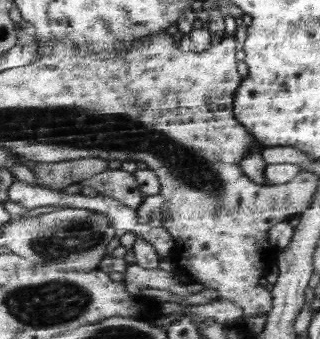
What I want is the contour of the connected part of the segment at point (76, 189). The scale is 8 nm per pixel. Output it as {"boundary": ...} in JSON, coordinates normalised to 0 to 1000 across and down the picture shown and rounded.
{"boundary":[[[375,496],[325,504],[253,540],[231,540],[194,566],[209,575],[247,575],[256,572],[263,552],[294,555],[306,575],[372,590],[384,605],[425,619],[444,608],[444,599],[453,599],[456,587],[428,522]]]}

